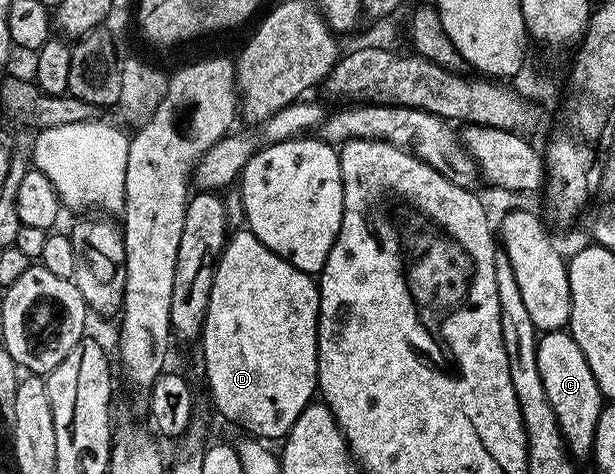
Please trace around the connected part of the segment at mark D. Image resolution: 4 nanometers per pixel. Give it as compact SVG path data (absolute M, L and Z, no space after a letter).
M249 230L232 231L219 255L209 294L209 310L201 337L203 376L217 411L261 440L282 439L319 386L317 374L317 326L319 325L319 286L310 272L294 268L269 250Z

